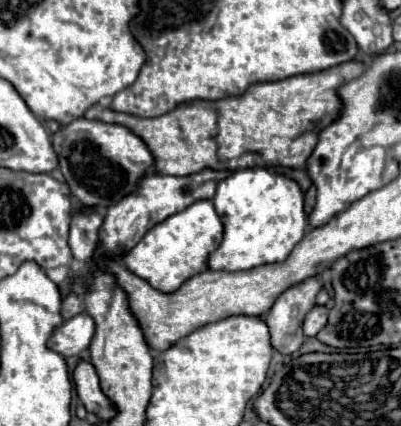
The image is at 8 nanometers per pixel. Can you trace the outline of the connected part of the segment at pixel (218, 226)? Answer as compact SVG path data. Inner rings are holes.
M197 201L187 209L157 223L143 235L143 239L135 247L131 247L131 251L117 255L117 259L137 277L145 279L151 287L163 293L173 293L181 287L183 281L207 269L207 257L211 251L219 247L221 239L223 239L223 223L215 213L213 203Z

